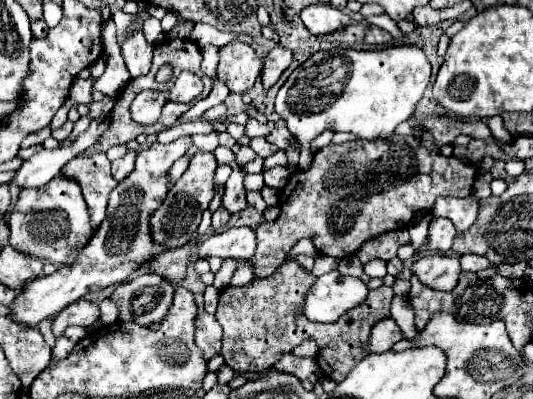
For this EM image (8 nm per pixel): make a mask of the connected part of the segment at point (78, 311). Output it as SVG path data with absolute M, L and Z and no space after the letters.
M79 299L77 303L71 303L69 307L65 307L53 319L51 331L53 331L55 337L59 337L65 331L65 327L69 327L69 325L89 327L95 321L99 321L99 305L97 303L91 303L91 301L85 301L85 299Z

